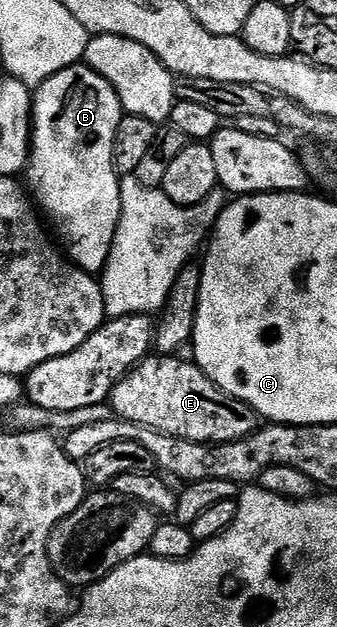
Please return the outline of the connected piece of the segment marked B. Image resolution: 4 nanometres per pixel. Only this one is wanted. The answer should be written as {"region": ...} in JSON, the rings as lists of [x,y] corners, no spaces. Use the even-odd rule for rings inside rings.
{"region":[[[84,62],[71,64],[66,70],[58,70],[58,74],[46,78],[46,82],[39,84],[34,92],[34,105],[30,112],[30,120],[34,129],[30,136],[30,163],[26,169],[26,177],[28,176],[29,184],[27,184],[27,187],[31,189],[33,193],[35,193],[34,191],[40,192],[37,196],[34,196],[35,203],[39,205],[45,213],[48,211],[49,214],[56,219],[56,228],[64,235],[64,240],[68,243],[69,252],[66,252],[67,259],[77,264],[84,272],[100,274],[107,268],[108,262],[111,260],[112,253],[116,247],[116,231],[120,229],[120,219],[124,217],[124,198],[126,192],[123,187],[120,189],[122,176],[121,173],[116,171],[116,135],[118,134],[118,128],[120,123],[124,120],[125,115],[126,113],[121,104],[120,95],[116,92],[116,88],[106,77],[100,76]]]}

